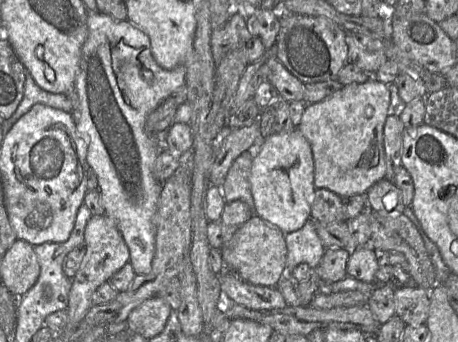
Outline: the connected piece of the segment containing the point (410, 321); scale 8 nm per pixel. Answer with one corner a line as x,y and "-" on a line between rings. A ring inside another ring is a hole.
414,284
397,287
394,293
395,315
405,325
425,325
430,306
429,291

